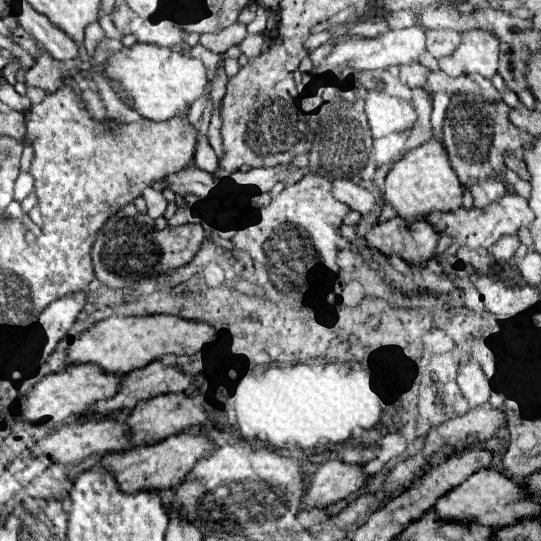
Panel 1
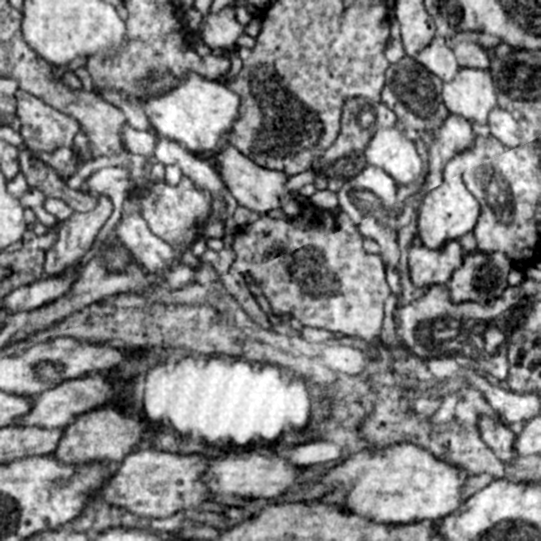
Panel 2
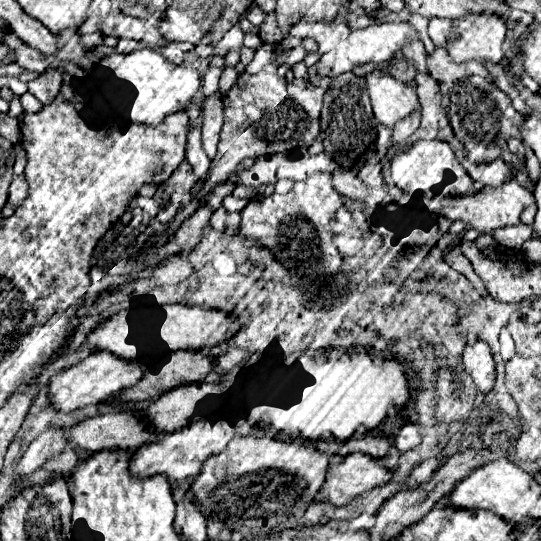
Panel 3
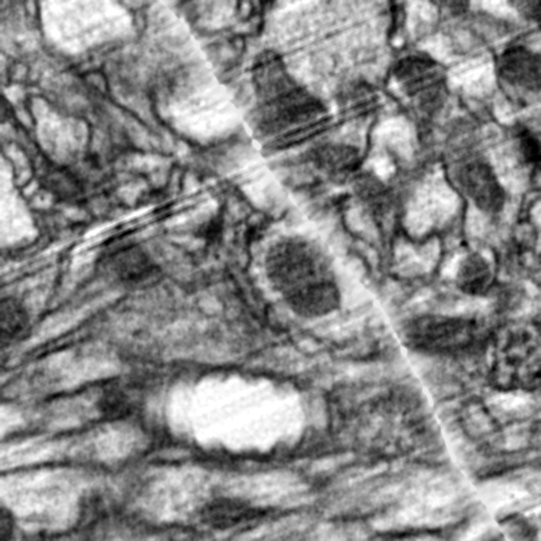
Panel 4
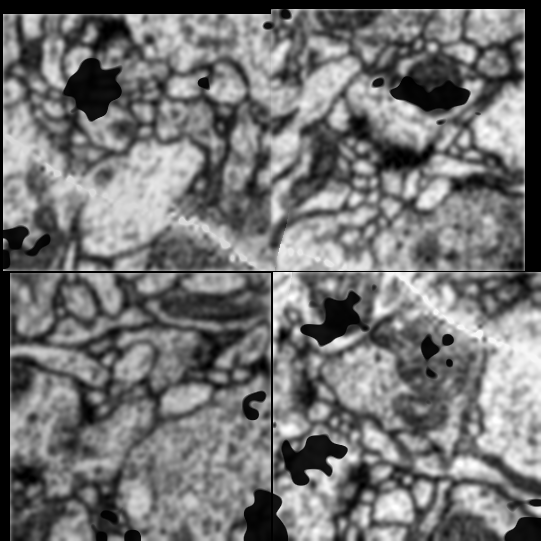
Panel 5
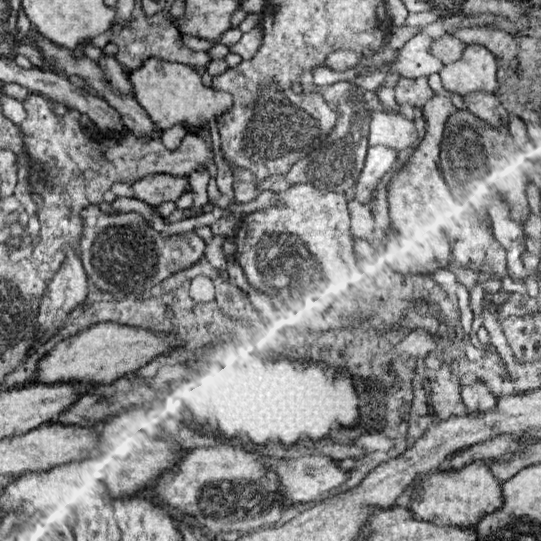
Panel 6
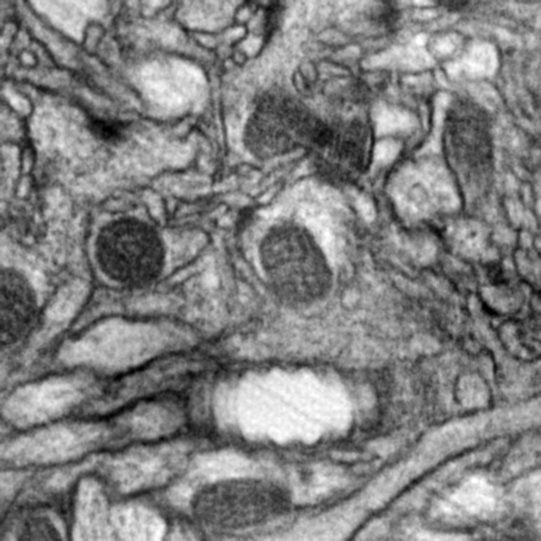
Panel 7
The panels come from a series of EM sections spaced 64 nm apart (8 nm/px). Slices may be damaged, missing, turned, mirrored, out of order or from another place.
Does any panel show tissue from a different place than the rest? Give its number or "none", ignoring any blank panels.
5

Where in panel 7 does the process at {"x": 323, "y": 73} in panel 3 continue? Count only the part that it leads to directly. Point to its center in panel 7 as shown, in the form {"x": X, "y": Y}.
{"x": 407, "y": 53}

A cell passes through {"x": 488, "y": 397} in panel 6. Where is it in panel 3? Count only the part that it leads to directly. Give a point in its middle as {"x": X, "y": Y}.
{"x": 479, "y": 359}

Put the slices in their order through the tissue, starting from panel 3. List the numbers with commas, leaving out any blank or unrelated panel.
3, 1, 7, 6, 4, 2

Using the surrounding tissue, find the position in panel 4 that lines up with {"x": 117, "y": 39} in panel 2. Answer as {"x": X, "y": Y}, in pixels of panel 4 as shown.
{"x": 131, "y": 43}

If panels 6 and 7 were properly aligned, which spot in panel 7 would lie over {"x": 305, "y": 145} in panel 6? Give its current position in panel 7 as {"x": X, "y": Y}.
{"x": 310, "y": 141}

